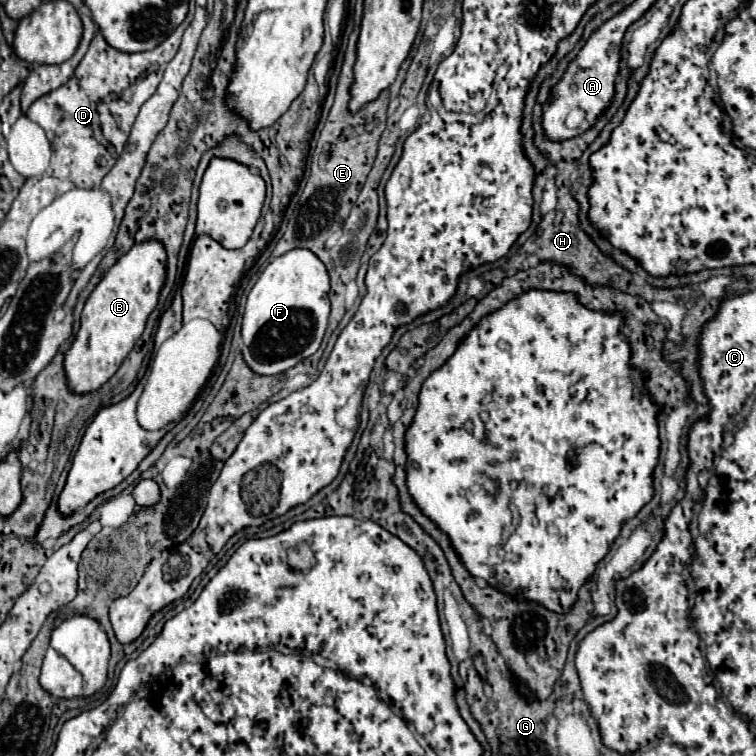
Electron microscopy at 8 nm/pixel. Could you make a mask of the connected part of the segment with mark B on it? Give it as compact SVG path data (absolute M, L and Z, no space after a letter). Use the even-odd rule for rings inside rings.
M159 240L141 242L125 252L103 276L85 302L81 328L65 354L65 372L69 388L87 394L105 384L131 352L145 330L149 314L155 310L159 292L167 278L167 252Z

